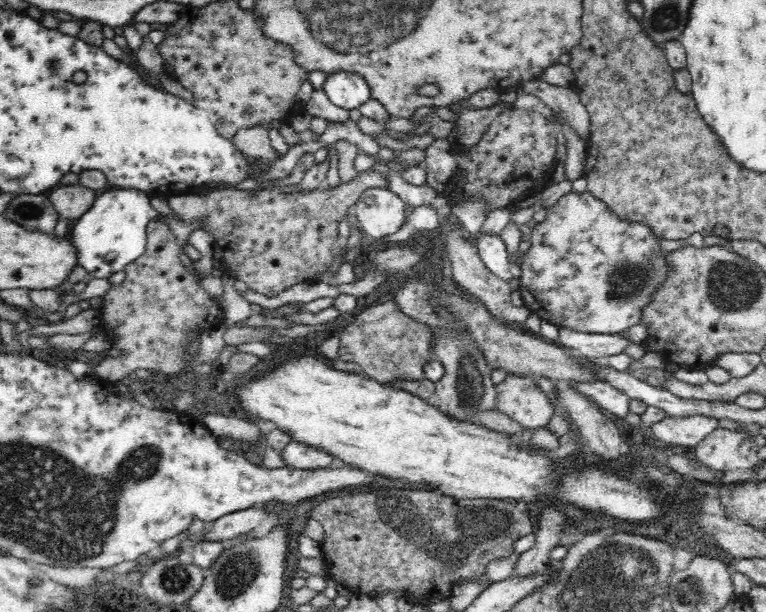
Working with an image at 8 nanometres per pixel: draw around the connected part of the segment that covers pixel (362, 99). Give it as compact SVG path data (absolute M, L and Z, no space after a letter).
M357 72L329 73L323 89L332 104L356 114L359 107L371 100L371 90L365 78Z

